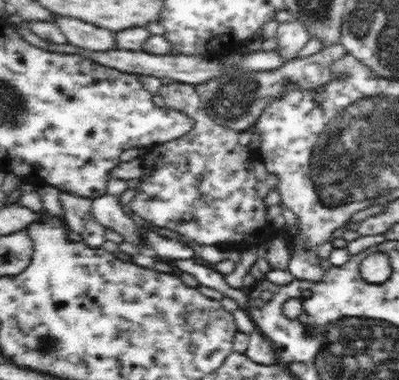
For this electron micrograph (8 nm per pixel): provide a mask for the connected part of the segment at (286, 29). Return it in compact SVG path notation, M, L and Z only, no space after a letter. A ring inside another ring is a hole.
M294 20L279 24L276 38L275 51L282 56L285 65L298 58L305 44L310 40L310 34L304 23Z

